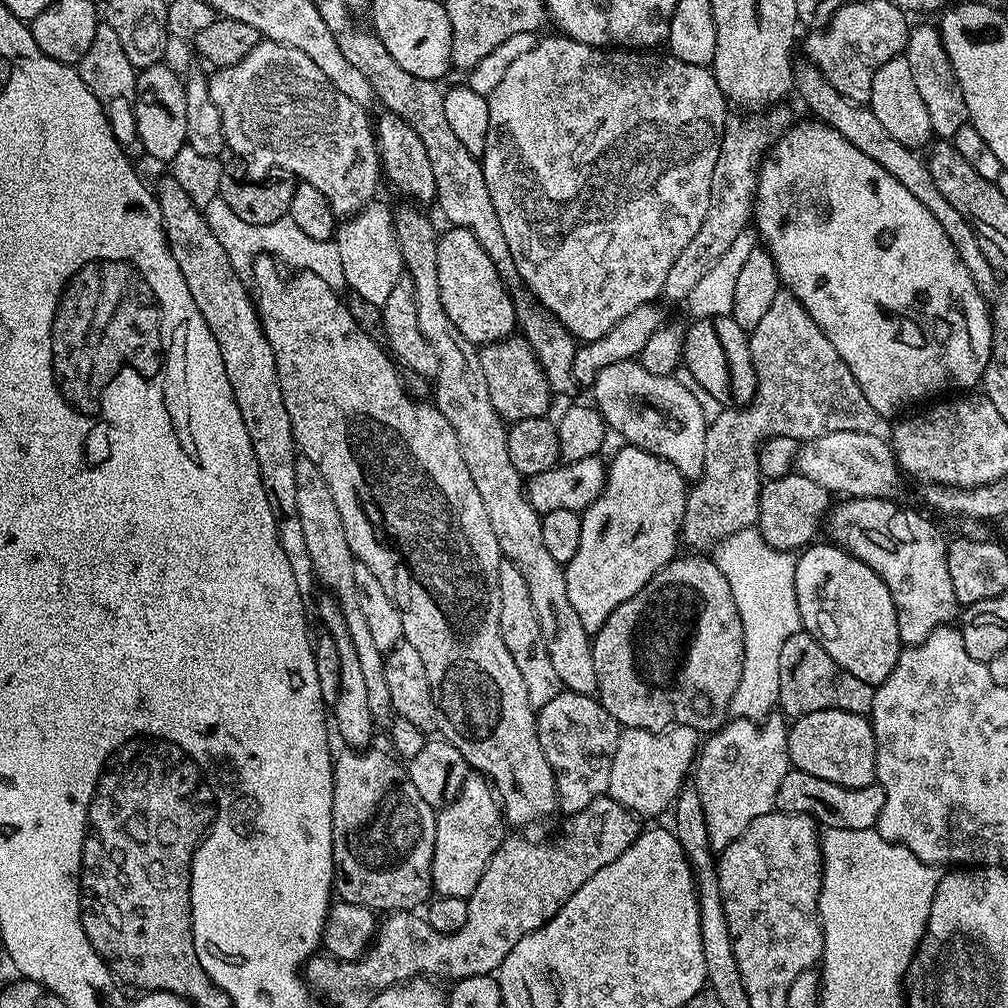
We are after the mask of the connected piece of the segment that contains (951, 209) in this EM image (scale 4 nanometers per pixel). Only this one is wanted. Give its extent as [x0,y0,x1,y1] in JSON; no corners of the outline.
[794,62,998,298]

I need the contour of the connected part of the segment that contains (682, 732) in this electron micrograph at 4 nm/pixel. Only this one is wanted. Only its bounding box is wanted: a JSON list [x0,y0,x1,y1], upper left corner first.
[607,724,701,817]

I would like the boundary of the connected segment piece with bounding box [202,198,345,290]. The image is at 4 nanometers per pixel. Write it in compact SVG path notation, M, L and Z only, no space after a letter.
M219 198L211 200L202 211L210 230L214 230L214 238L218 238L218 242L222 242L222 250L226 250L236 272L251 273L253 260L257 256L267 254L275 256L281 265L289 264L292 270L318 274L318 278L322 278L322 282L326 282L326 286L337 290L345 287L341 251L335 239L310 238L287 215L278 222L269 224L242 222L242 218L238 218L238 214L234 214L234 210L230 210L227 202Z

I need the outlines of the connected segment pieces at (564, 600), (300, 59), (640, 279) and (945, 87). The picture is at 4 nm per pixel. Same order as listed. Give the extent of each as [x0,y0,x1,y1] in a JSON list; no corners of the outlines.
[[395,212,596,696],[208,39,382,218],[482,34,730,342],[906,24,969,138]]

